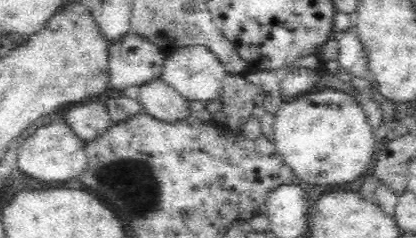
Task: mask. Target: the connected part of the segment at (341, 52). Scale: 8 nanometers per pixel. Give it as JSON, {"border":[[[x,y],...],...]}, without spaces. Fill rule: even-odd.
{"border":[[[333,25],[328,34],[336,42],[336,60],[339,68],[349,71],[352,76],[364,77],[365,58],[363,47],[352,27],[340,28]]]}

